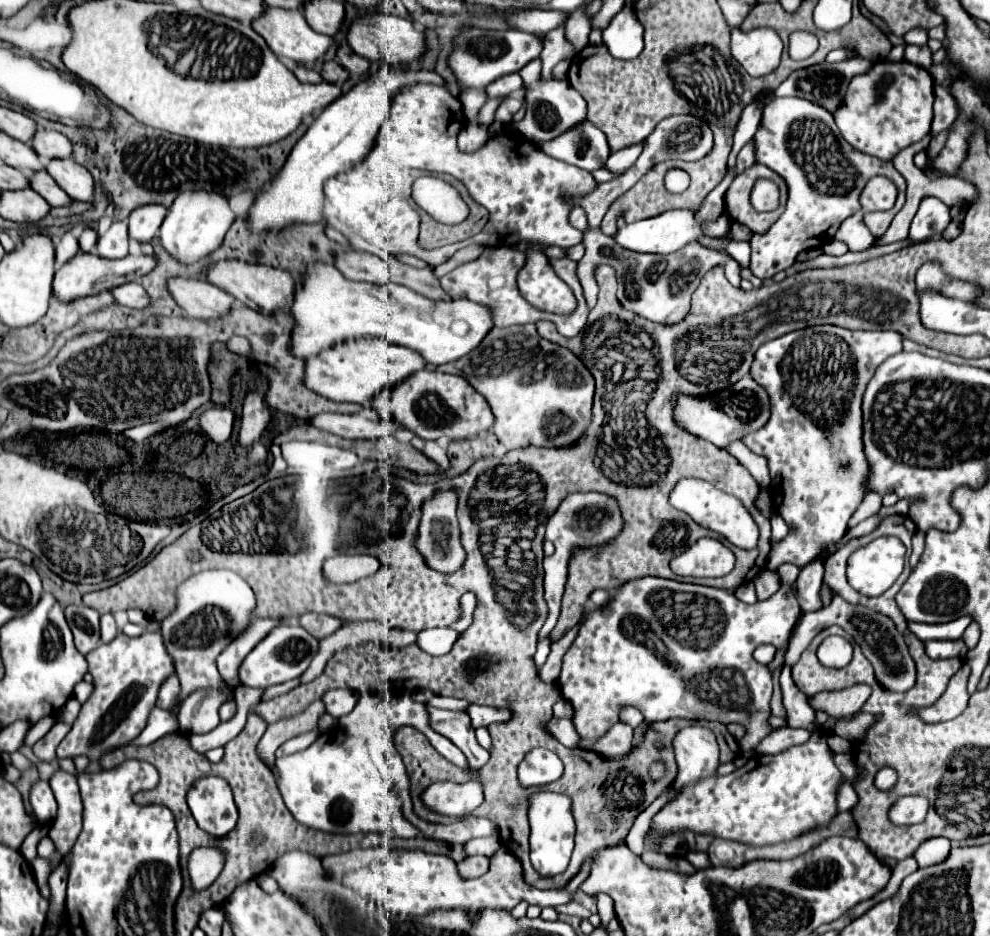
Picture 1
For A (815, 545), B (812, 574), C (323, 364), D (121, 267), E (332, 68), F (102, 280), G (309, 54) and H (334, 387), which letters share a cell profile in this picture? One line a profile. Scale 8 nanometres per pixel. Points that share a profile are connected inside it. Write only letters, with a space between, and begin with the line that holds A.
A
B
C H
D F
E
G

